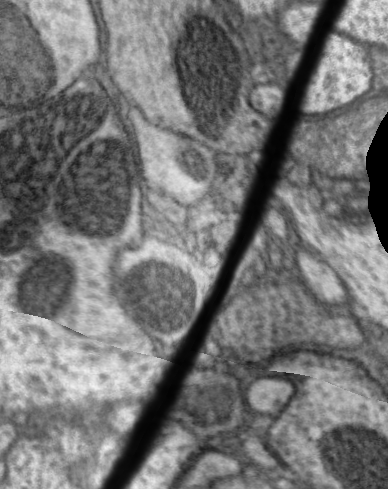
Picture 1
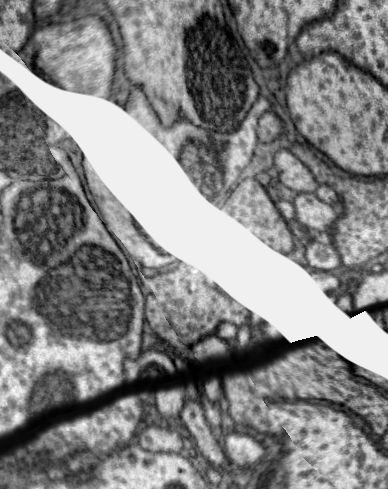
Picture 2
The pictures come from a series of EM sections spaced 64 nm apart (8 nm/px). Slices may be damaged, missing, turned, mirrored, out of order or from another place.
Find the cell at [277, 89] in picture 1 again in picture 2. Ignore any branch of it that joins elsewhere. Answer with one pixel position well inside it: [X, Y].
[271, 126]

